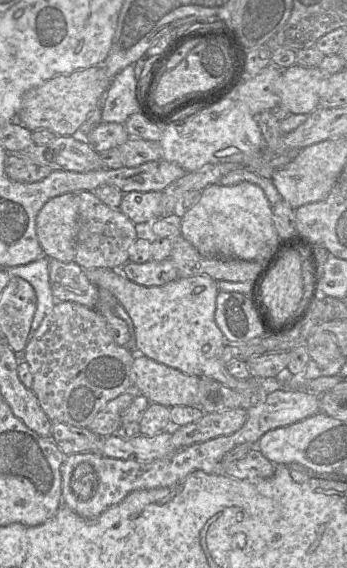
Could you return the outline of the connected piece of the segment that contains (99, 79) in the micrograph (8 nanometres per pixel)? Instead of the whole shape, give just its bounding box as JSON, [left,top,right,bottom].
[16,65,112,135]

